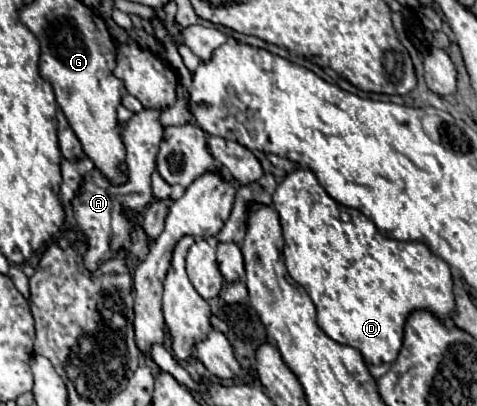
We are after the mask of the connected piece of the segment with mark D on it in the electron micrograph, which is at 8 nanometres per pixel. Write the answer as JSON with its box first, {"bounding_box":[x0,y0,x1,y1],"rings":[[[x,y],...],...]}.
{"bounding_box":[272,169,454,365],"rings":[[[296,169],[276,187],[272,205],[280,215],[284,235],[284,257],[290,277],[300,283],[318,311],[320,329],[334,341],[362,351],[370,365],[392,363],[398,357],[404,335],[404,321],[416,309],[428,309],[440,319],[450,319],[454,309],[450,267],[436,257],[422,241],[396,241],[382,235],[376,225],[358,209],[336,203],[318,183],[310,169]]]}

